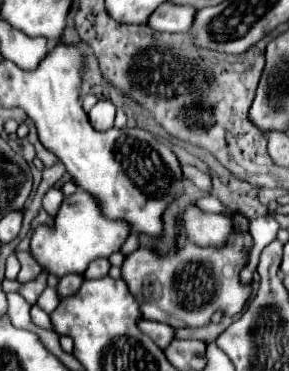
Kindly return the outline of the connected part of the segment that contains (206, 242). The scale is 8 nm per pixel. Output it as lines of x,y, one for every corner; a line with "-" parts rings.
187,207
185,229
195,245
221,249
227,245
227,237
233,233
233,223
229,217
203,213
197,207

